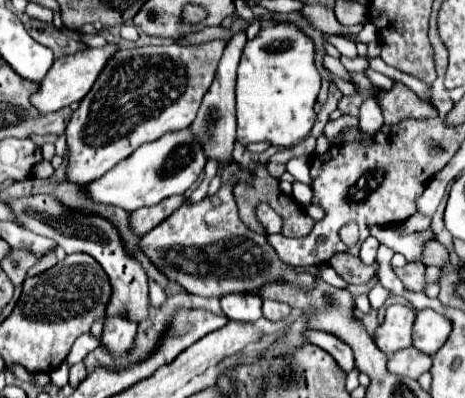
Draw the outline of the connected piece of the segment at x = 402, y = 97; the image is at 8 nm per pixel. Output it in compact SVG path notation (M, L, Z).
M396 82L396 86L388 92L380 94L380 108L386 124L398 124L404 118L436 118L436 110L422 102L408 86Z

